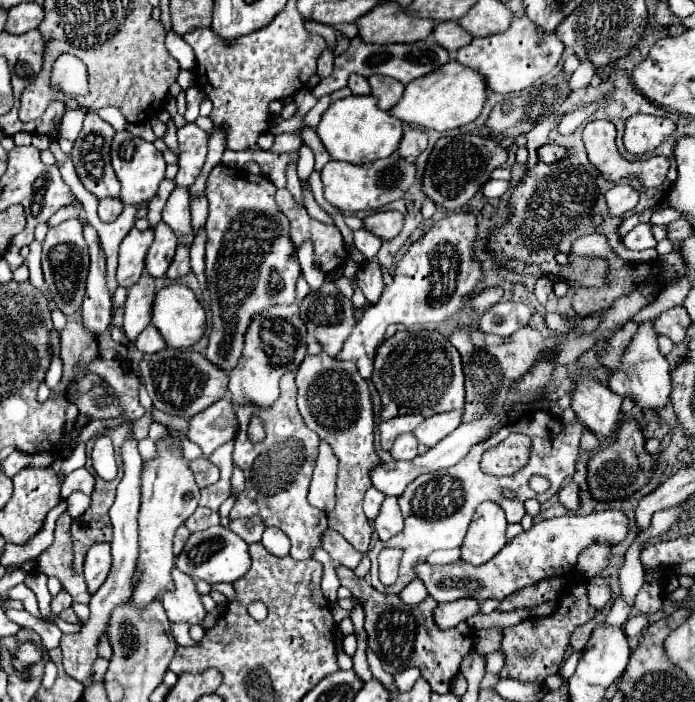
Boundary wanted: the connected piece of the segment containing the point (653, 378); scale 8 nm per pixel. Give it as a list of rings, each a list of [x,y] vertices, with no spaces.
[[[652,322],[640,324],[638,336],[634,336],[634,342],[626,348],[626,356],[622,356],[622,366],[616,370],[610,378],[610,390],[620,394],[622,398],[634,400],[640,408],[652,410],[660,414],[660,410],[668,404],[670,392],[672,392],[672,378],[670,378],[670,364],[668,360],[658,352],[656,346],[658,334],[654,334]]]

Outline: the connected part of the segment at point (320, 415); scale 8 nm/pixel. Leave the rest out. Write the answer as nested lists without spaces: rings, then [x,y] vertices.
[[[318,354],[318,356],[306,356],[306,358],[302,360],[302,364],[300,364],[298,372],[296,372],[296,386],[298,386],[298,410],[300,410],[300,414],[302,414],[302,418],[304,418],[304,422],[306,422],[320,438],[326,438],[326,442],[330,442],[336,458],[340,460],[340,464],[338,464],[338,482],[336,482],[336,508],[328,514],[328,526],[332,526],[336,532],[340,532],[358,552],[366,552],[366,550],[370,548],[372,528],[370,528],[370,522],[368,522],[368,518],[366,518],[366,514],[364,514],[364,510],[362,510],[362,498],[364,498],[364,492],[372,486],[370,474],[368,474],[368,472],[370,472],[370,466],[374,466],[374,462],[378,462],[378,454],[376,454],[376,448],[374,448],[374,412],[372,412],[372,400],[370,400],[368,384],[366,384],[366,380],[358,374],[356,366],[354,366],[352,362],[338,362],[336,358],[332,358],[332,356],[328,356],[328,354]]]

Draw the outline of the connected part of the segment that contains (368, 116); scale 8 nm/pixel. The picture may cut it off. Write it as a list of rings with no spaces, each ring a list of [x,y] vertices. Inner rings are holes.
[[[348,96],[330,104],[316,126],[316,134],[320,136],[332,160],[364,164],[378,158],[388,158],[396,152],[396,146],[402,138],[402,122],[398,122],[398,118],[390,116],[388,112],[378,110],[374,96]]]

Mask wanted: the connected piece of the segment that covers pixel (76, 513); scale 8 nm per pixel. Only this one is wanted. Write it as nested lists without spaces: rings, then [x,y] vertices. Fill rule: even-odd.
[[[84,492],[70,494],[70,498],[68,498],[68,512],[72,514],[72,518],[80,518],[88,506],[90,506],[90,496],[86,496]]]

